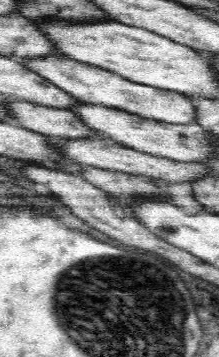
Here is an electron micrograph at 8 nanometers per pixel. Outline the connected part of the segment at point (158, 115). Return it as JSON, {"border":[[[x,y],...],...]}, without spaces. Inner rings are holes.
{"border":[[[63,55],[49,56],[49,58],[23,58],[20,62],[36,74],[49,80],[57,88],[73,95],[86,104],[103,105],[154,121],[169,122],[171,124],[188,125],[195,123],[197,109],[194,100],[183,93],[158,89],[154,86],[142,85],[129,81],[110,70],[83,64]]]}

